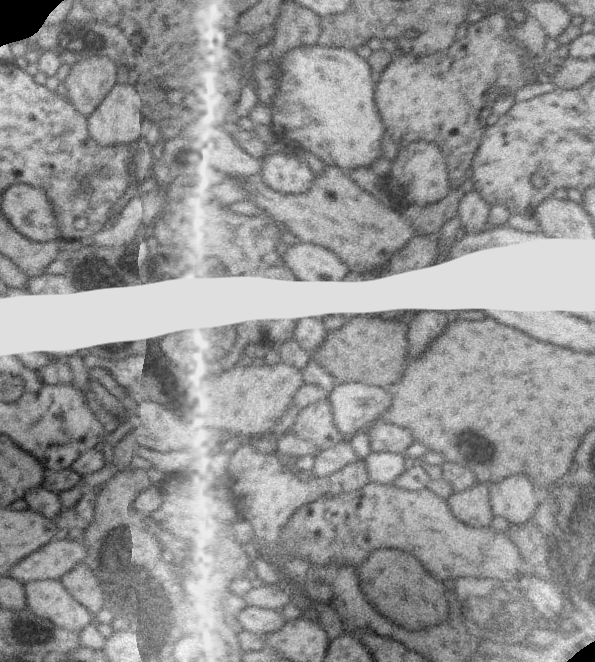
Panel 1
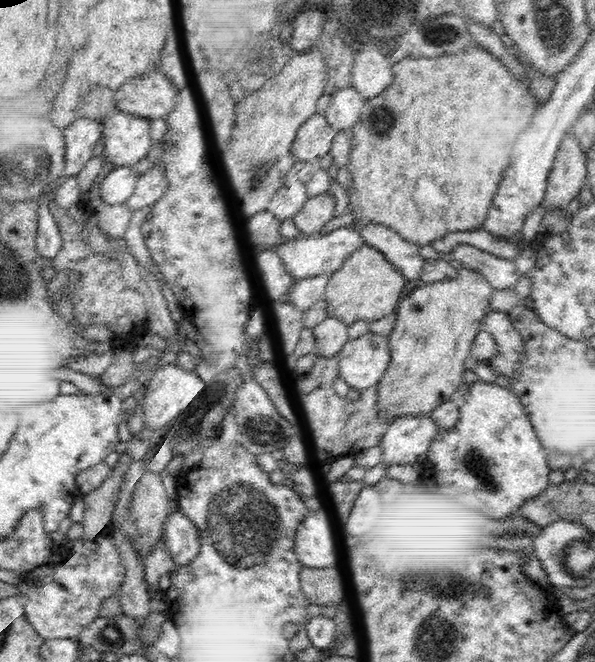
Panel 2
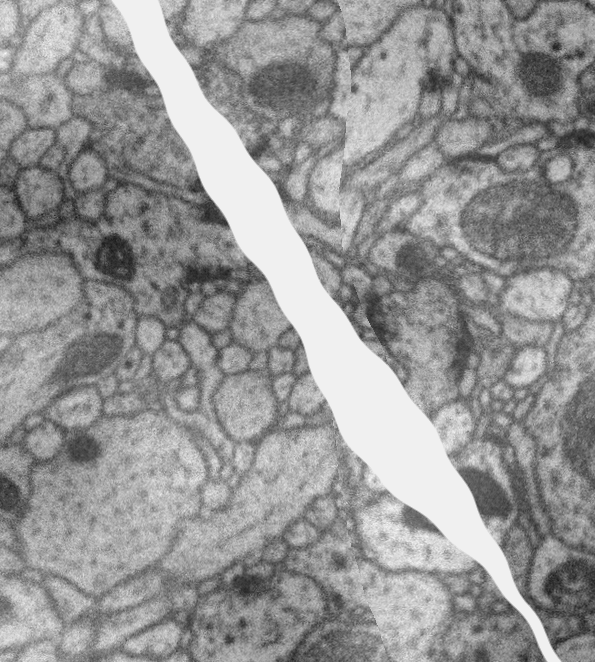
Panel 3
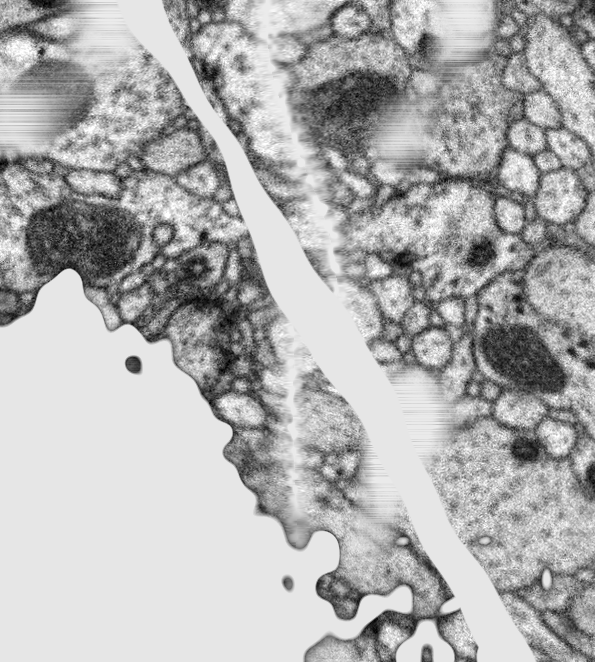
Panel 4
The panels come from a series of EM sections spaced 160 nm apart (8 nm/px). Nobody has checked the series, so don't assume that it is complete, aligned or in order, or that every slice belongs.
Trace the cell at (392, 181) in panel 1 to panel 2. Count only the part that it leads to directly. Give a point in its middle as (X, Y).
(498, 323)

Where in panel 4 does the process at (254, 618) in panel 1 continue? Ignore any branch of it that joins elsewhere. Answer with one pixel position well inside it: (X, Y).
(518, 172)

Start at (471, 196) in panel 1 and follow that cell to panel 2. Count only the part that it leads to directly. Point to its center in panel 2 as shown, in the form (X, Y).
(503, 273)

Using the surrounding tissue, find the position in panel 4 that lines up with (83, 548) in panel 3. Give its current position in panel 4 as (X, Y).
(511, 540)

